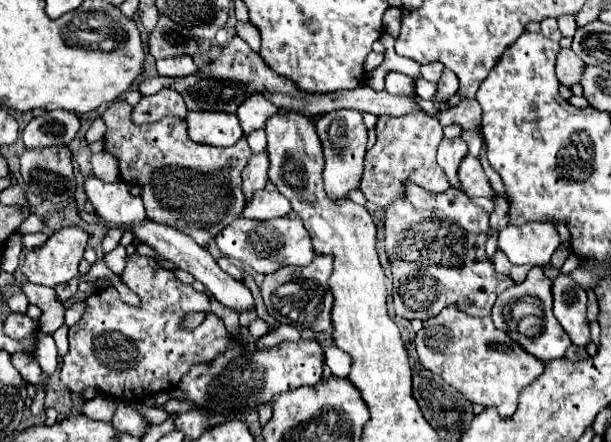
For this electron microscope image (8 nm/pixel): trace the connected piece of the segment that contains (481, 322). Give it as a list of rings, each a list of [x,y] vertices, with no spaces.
[[[445,308],[437,316],[425,320],[423,328],[415,336],[415,348],[419,354],[419,362],[429,372],[439,374],[447,384],[457,388],[469,402],[481,404],[487,408],[495,406],[499,410],[499,414],[505,418],[513,416],[513,412],[517,410],[517,396],[519,396],[521,388],[531,384],[543,372],[543,366],[545,366],[545,364],[541,364],[541,360],[533,360],[533,356],[523,352],[517,342],[513,342],[513,340],[509,340],[509,336],[505,336],[505,332],[493,328],[493,322],[489,320],[489,316],[473,318],[465,312],[461,312],[459,308]]]

